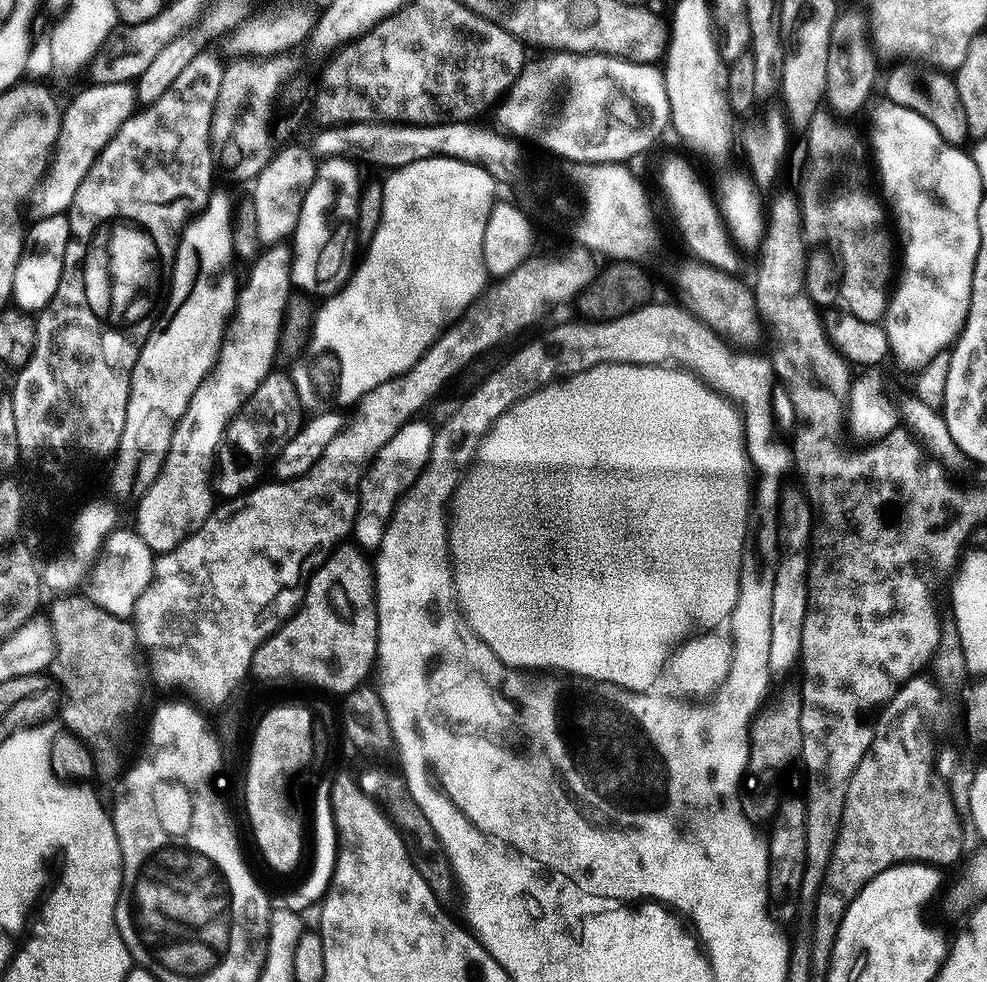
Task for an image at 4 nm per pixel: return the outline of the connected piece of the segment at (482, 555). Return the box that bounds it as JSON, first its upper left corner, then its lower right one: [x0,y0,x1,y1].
[448,364,754,688]

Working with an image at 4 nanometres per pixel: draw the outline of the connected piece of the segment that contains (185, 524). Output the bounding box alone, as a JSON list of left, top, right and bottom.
[134,242,293,554]

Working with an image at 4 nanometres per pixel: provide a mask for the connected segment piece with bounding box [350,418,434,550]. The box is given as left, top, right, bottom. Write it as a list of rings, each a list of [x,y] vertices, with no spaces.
[[[424,418],[409,420],[402,426],[402,430],[398,430],[398,434],[394,434],[378,450],[376,457],[364,469],[364,477],[360,480],[360,491],[356,494],[356,517],[350,533],[351,539],[356,539],[357,541],[353,541],[361,549],[375,550],[379,548],[382,534],[390,522],[397,502],[411,487],[417,473],[428,463],[433,431],[433,425],[428,425]]]

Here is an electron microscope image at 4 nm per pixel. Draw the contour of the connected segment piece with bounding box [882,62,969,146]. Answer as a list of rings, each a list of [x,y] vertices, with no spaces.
[[[900,62],[888,77],[883,77],[883,95],[897,103],[914,110],[914,114],[922,114],[938,130],[940,137],[948,144],[963,145],[969,139],[966,126],[966,114],[962,111],[962,98],[958,98],[956,81],[947,71],[931,66],[921,66],[916,62]]]

